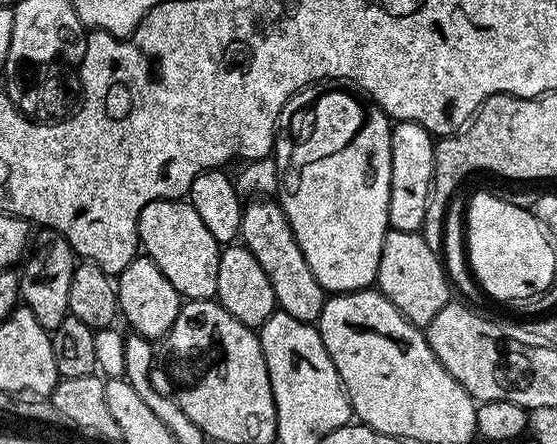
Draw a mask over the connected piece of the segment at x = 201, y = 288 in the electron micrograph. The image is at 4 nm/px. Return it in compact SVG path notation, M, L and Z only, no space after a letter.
M160 198L146 204L138 216L138 236L143 253L158 264L162 276L174 284L181 299L206 302L216 298L222 246L214 240L214 236L210 236L210 231L198 217L198 212L194 212L191 202Z

